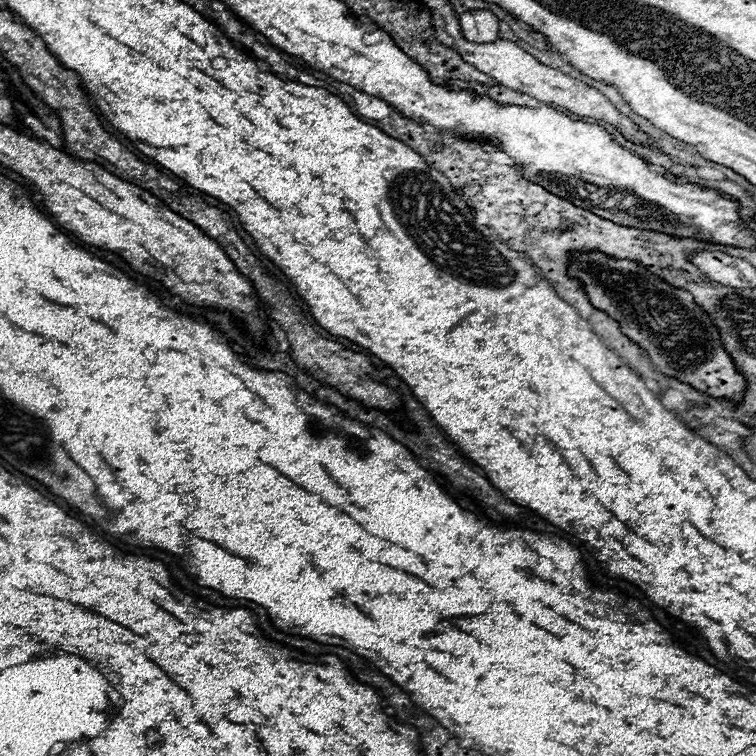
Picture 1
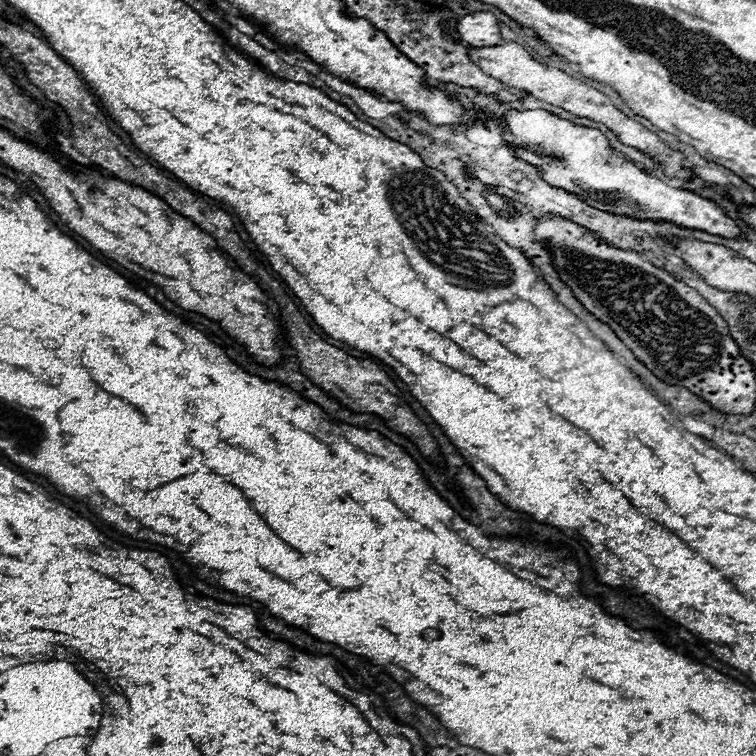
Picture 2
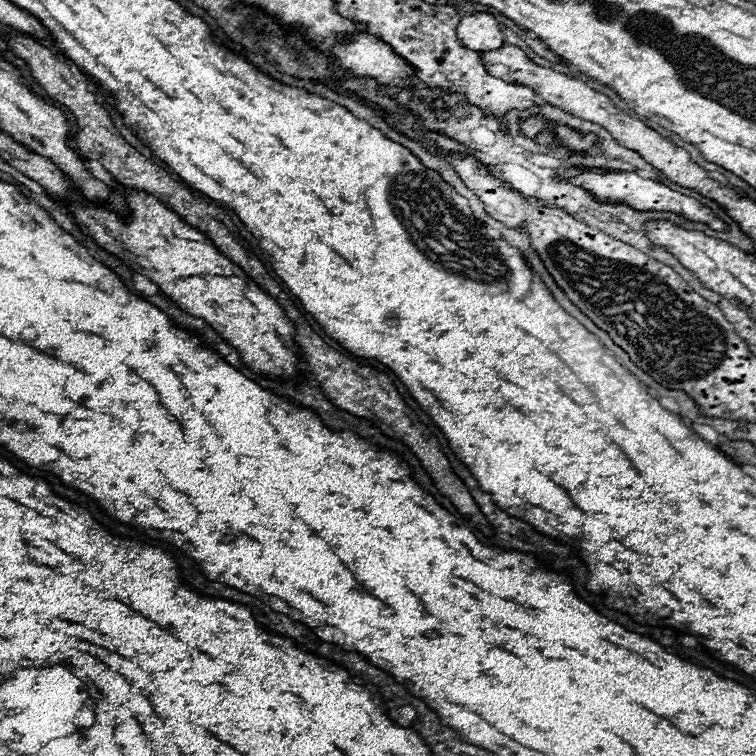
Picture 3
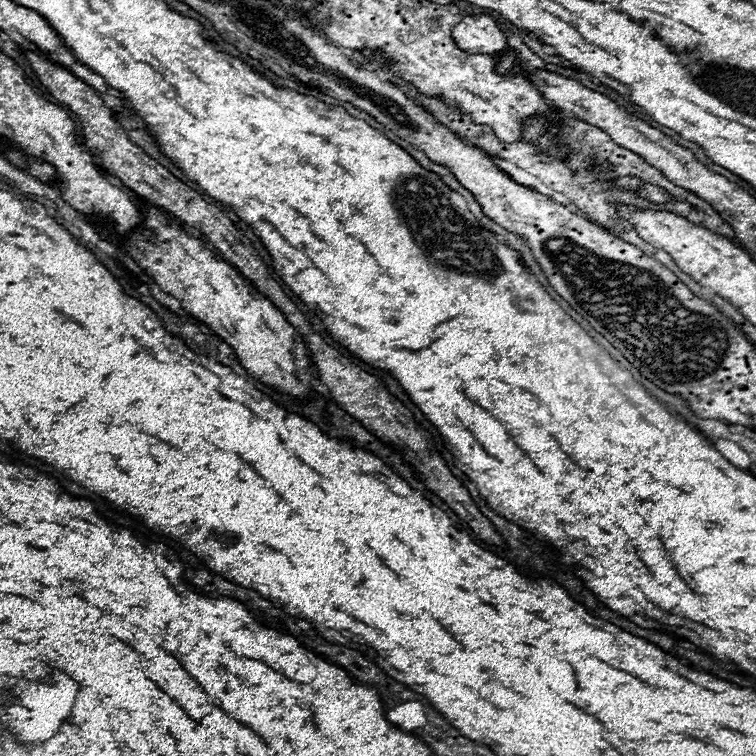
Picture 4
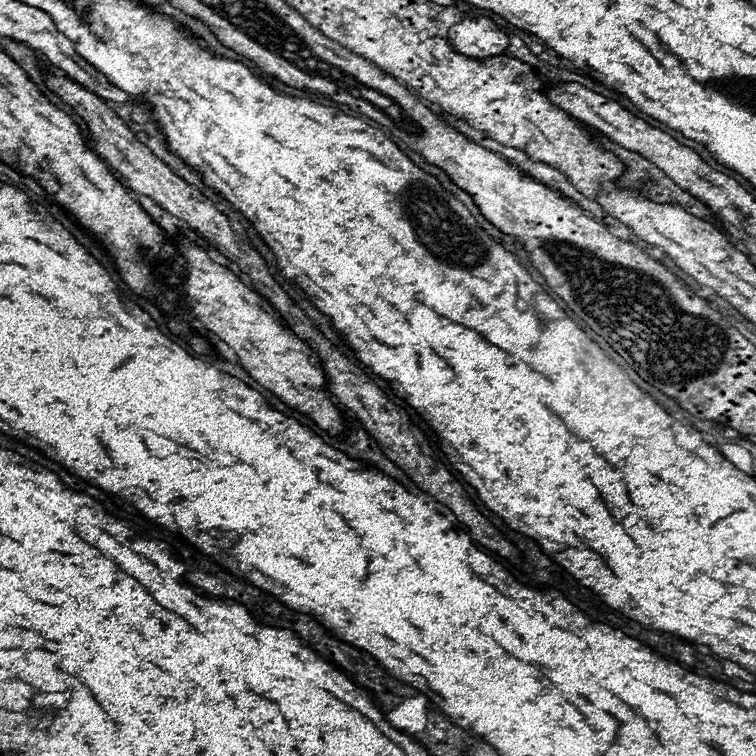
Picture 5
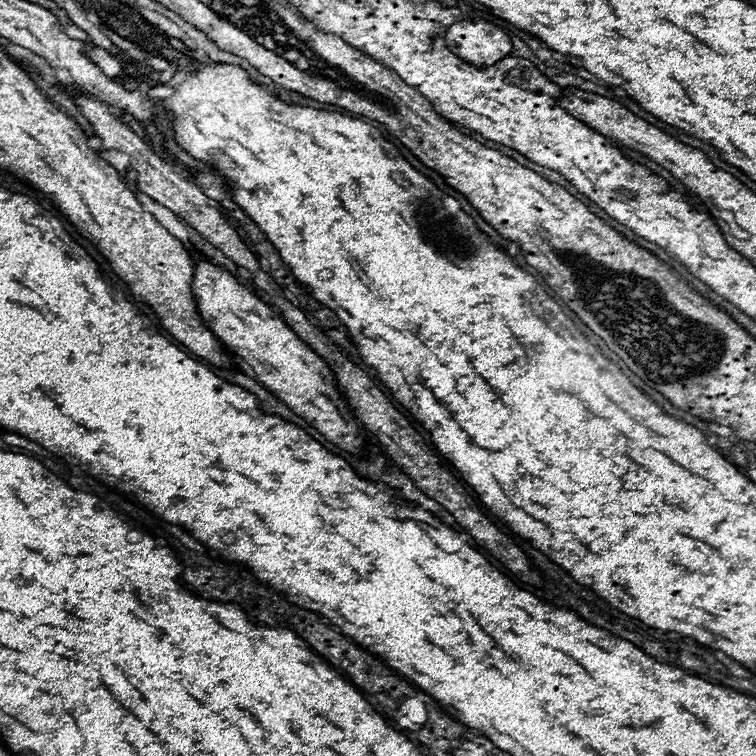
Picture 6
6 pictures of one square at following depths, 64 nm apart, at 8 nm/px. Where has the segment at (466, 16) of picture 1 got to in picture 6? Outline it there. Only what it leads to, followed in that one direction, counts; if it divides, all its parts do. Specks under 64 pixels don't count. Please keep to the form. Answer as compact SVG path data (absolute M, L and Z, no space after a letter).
M462 20L448 28L446 46L464 62L488 68L512 52L510 38L486 20Z

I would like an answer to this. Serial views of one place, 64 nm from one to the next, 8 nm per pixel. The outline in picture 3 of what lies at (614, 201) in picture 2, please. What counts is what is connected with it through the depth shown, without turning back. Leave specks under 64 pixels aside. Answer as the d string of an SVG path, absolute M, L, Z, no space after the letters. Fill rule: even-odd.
M528 118L528 120L522 120L522 132L526 134L526 138L532 138L536 136L540 130L544 130L544 120L542 118ZM556 126L556 134L558 134L558 138L560 138L568 148L572 148L572 150L586 150L586 148L590 148L590 146L594 144L594 140L596 140L594 134L580 136L578 132L570 130L568 126ZM584 172L582 176L574 178L572 180L574 184L578 186L584 186L588 188L596 198L600 200L620 200L620 202L628 202L630 206L634 206L636 210L672 210L672 212L678 212L678 214L684 214L688 220L694 220L694 222L704 222L704 224L710 224L714 230L724 230L726 224L722 220L718 220L710 208L702 206L700 202L696 202L694 198L688 198L680 192L674 192L670 190L668 186L656 182L656 180L650 180L650 178L642 178L638 176L636 172L610 172L610 174L598 174L598 172Z

